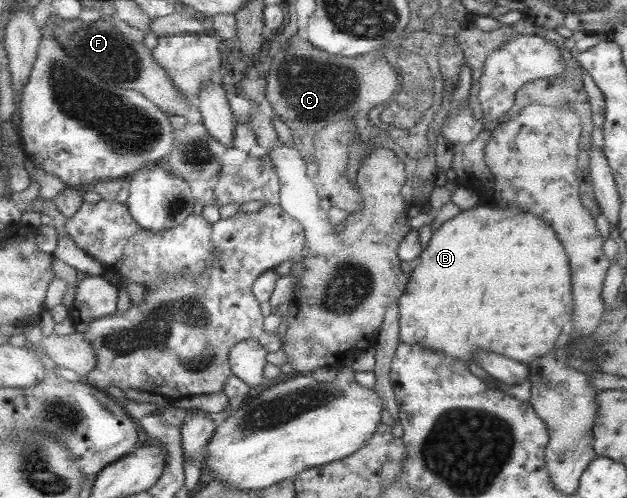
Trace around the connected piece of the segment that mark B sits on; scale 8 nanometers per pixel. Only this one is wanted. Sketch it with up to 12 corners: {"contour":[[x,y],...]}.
{"contour":[[462,210],[398,301],[401,342],[529,365],[575,317],[541,216]]}

